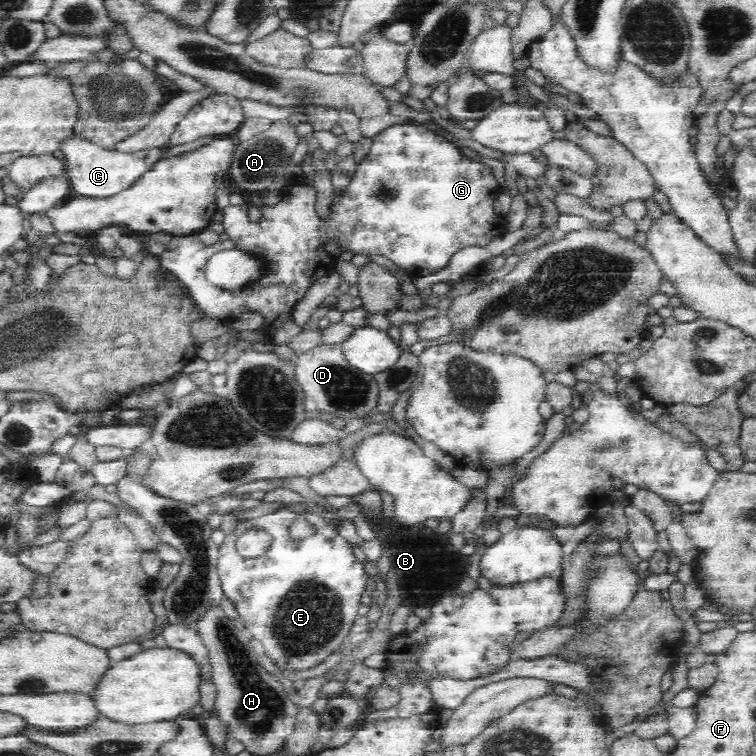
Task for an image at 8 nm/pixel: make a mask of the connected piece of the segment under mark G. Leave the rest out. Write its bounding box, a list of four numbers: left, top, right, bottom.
[160,124,506,339]

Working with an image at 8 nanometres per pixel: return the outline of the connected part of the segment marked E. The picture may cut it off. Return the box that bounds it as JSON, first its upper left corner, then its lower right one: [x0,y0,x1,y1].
[217,506,368,672]

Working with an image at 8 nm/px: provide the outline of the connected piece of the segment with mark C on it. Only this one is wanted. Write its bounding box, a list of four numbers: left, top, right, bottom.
[58,132,164,198]

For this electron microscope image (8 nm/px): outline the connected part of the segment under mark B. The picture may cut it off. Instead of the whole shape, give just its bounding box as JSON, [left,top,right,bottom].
[322,507,495,680]

